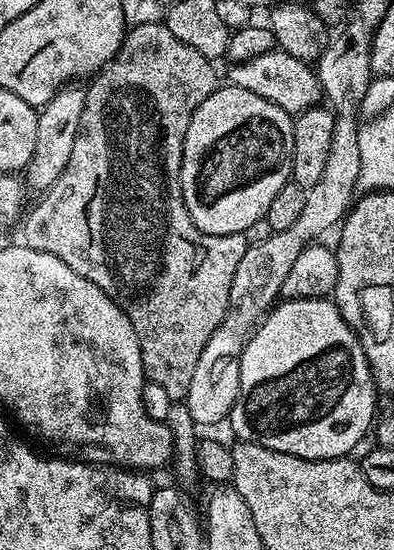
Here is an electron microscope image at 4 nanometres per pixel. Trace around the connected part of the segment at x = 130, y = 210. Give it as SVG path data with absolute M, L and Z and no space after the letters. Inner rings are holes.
M142 23L132 25L124 34L124 43L120 46L116 56L109 61L103 69L99 70L91 78L92 85L87 86L86 107L82 111L78 139L74 139L74 152L70 155L70 163L66 163L66 171L58 175L58 179L49 189L43 190L40 202L29 208L23 214L24 225L23 244L34 251L42 251L46 255L63 257L64 262L82 279L90 279L98 288L115 301L125 315L130 319L137 335L137 342L141 347L141 363L144 365L145 378L158 387L166 390L172 402L183 402L190 391L190 379L194 379L194 367L198 367L198 358L202 355L202 347L206 347L206 339L214 335L216 328L222 323L222 319L228 310L228 296L230 295L230 283L234 279L234 271L247 251L249 241L243 233L234 235L210 235L202 232L190 219L186 211L186 203L182 199L182 187L180 186L180 168L182 167L182 151L186 131L190 127L190 119L194 111L207 97L218 88L216 81L216 69L213 62L202 51L194 51L194 47L186 47L174 36L174 31L168 29L164 23Z

